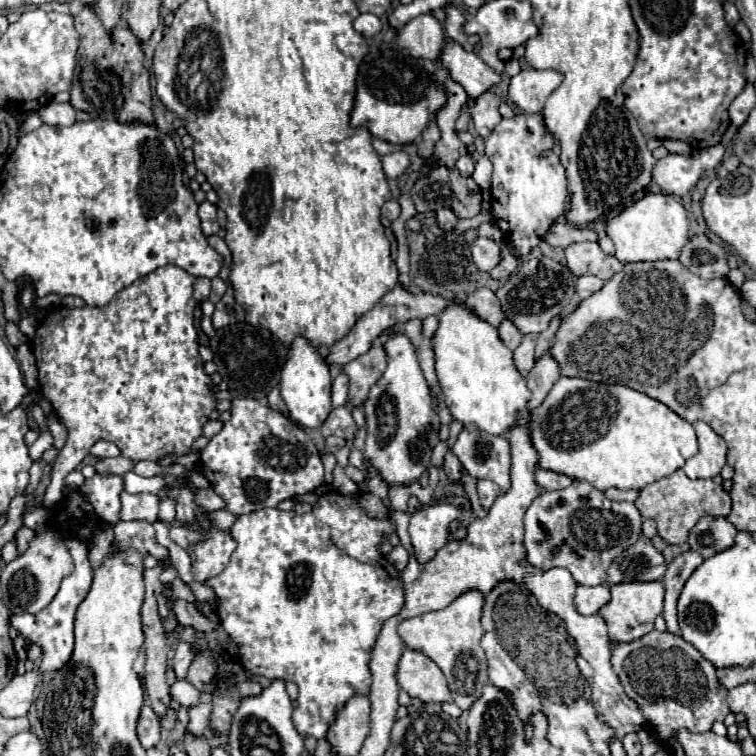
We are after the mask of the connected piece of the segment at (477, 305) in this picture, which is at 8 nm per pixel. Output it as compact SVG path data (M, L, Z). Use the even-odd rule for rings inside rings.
M477 289L475 293L471 293L467 297L465 305L471 307L481 319L491 323L493 327L501 325L501 321L505 319L501 303L497 301L497 297L495 297L495 293L491 289Z

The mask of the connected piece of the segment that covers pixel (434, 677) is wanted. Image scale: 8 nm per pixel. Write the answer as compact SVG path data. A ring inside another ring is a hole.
M405 649L399 661L397 681L403 691L407 691L411 697L421 699L423 703L429 703L429 701L451 703L453 701L449 693L449 685L441 669L427 655L419 651Z

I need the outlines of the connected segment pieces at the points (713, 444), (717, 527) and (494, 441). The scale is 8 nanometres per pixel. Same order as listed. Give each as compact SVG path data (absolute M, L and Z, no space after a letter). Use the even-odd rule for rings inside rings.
M697 421L693 427L697 431L699 451L685 463L683 471L691 479L713 479L727 463L727 445L707 423Z
M705 515L689 531L689 541L687 543L703 559L707 559L707 557L731 547L735 533L737 533L737 529L727 517Z
M463 427L451 453L461 461L471 477L491 479L503 491L509 489L511 451L507 439L487 435L477 427Z

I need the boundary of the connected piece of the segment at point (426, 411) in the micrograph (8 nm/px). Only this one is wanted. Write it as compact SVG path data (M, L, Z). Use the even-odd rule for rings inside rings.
M405 333L393 335L385 345L387 367L363 403L367 415L365 457L387 483L407 485L429 467L431 451L439 443L439 417L431 409L429 385L417 361L415 347Z

